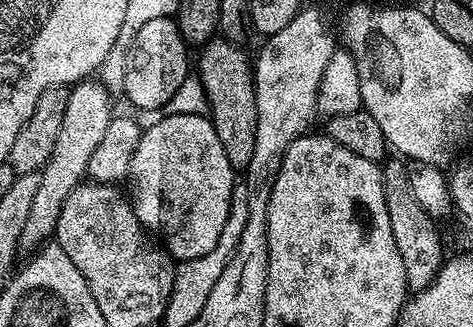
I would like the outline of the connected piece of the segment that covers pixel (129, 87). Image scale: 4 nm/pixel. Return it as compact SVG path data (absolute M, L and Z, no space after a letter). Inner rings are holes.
M165 16L155 18L136 30L136 38L126 51L124 66L124 96L134 103L135 109L157 108L165 109L168 98L176 94L180 82L192 72L192 56L189 56L186 39L180 34L177 19Z

